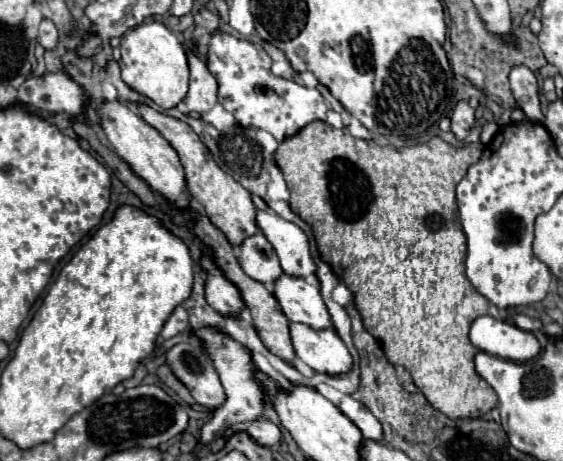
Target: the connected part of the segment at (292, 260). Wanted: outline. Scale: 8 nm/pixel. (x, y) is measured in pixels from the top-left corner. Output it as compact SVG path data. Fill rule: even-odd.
M258 210L256 226L266 236L266 240L274 246L280 258L280 266L286 274L310 276L316 272L314 260L310 256L308 238L296 224L280 218L274 212Z

